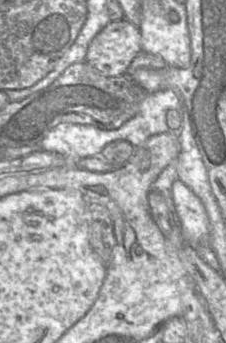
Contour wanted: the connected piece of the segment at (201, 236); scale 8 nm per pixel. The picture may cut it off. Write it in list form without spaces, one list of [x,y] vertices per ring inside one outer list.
[[[178,179],[172,184],[171,195],[185,240],[194,248],[209,244],[210,223],[201,200]]]

